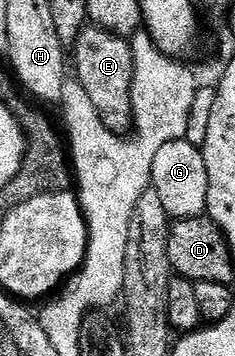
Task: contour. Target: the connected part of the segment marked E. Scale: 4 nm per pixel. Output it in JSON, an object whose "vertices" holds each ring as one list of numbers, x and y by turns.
{"vertices":[[89,25,78,36,75,46,75,75,84,86,93,104,111,130,125,133,134,122,133,81,135,78,135,58,128,38,100,25]]}

